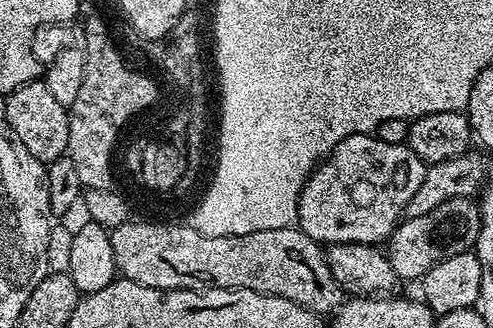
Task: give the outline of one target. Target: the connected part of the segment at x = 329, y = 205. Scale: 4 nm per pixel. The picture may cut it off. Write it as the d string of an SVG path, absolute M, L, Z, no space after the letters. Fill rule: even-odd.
M352 134L306 177L298 195L297 227L323 246L381 245L389 241L403 219L423 171L418 157L405 144L384 142L376 134Z

